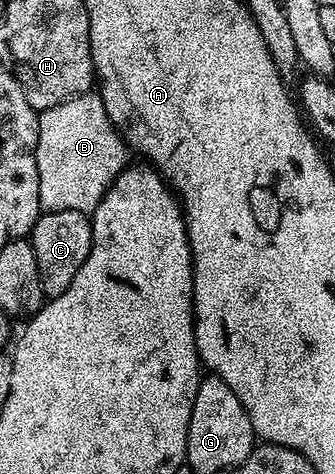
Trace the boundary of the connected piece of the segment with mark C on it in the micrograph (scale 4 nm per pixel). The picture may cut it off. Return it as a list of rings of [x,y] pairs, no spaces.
[[[64,209],[39,214],[29,233],[30,244],[36,253],[36,265],[40,273],[40,285],[47,300],[60,297],[72,285],[72,277],[80,273],[80,265],[88,261],[92,249],[91,216],[85,211]]]

